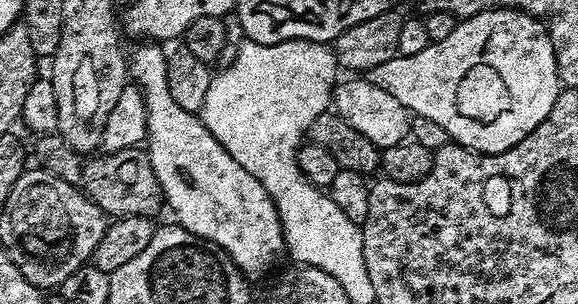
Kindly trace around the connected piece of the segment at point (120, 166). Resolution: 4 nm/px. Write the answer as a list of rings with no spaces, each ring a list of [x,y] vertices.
[[[141,147],[91,155],[82,165],[80,187],[87,198],[96,206],[100,206],[100,210],[110,218],[153,217],[154,211],[158,207],[161,209],[164,204],[162,187],[152,170],[152,162]]]

